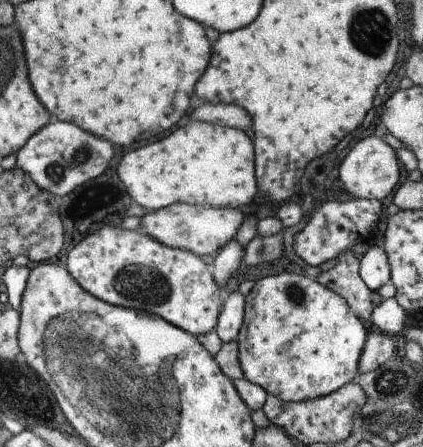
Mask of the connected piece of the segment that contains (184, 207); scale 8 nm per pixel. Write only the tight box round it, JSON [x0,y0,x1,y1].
[139,203,247,255]

